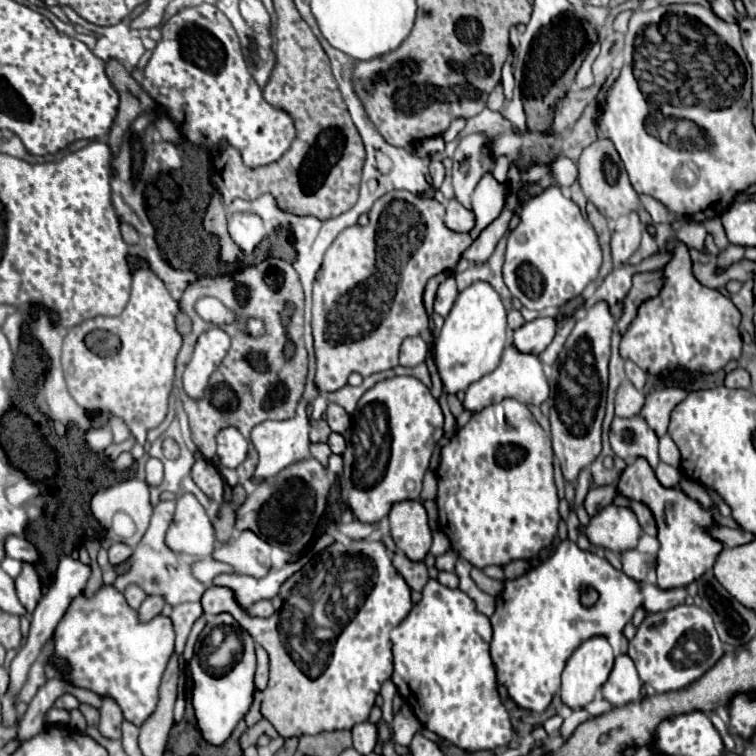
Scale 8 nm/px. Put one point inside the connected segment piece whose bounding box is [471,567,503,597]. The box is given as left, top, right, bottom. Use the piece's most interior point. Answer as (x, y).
(490, 586)

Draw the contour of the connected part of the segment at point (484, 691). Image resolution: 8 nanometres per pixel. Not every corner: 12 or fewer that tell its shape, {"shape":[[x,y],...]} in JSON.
{"shape":[[427,581],[393,641],[393,683],[465,751],[515,731],[491,623]]}

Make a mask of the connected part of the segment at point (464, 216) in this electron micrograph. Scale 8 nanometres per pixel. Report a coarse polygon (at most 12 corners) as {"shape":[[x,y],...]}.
{"shape":[[457,199],[447,205],[445,225],[451,231],[469,233],[475,215]]}

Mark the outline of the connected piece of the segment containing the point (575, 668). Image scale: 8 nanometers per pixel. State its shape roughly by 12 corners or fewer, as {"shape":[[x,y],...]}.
{"shape":[[605,637],[569,657],[561,699],[571,709],[593,701],[615,663]]}

